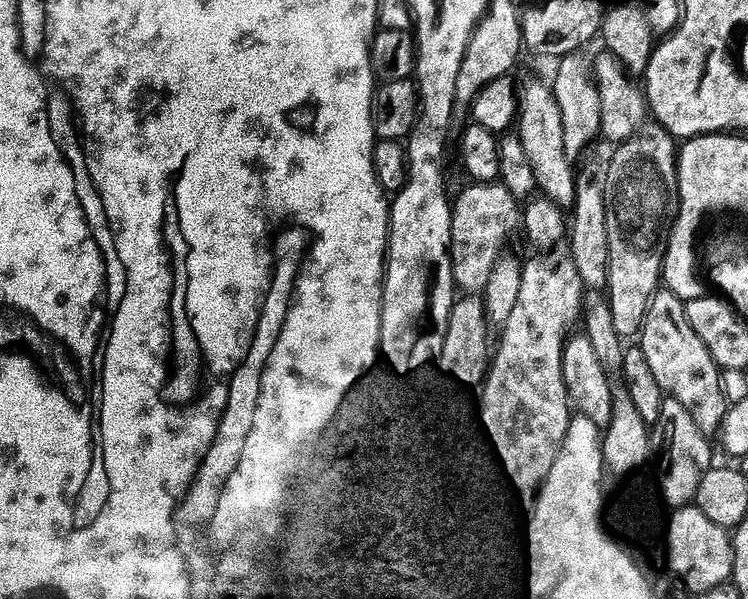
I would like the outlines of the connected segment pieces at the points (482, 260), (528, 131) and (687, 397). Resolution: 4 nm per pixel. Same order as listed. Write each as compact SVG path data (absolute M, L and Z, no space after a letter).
M469 183L469 188L454 200L452 205L452 273L456 279L457 289L472 294L477 290L484 290L488 284L489 273L500 258L505 255L504 247L512 236L512 231L518 228L518 208L516 200L508 188L503 188L503 183L478 184Z
M530 84L524 88L521 87L518 99L516 131L518 130L520 134L522 150L541 189L539 191L561 211L571 211L576 205L576 181L578 178L574 174L570 164L572 160L566 150L562 112L558 109L556 97L549 85Z
M667 290L655 292L648 303L638 339L638 347L645 352L654 381L658 382L663 395L686 406L690 418L698 422L705 434L719 433L730 407L722 369L714 362L710 350L706 350L702 338L694 334L694 326L690 326L690 318L686 318L685 301Z

